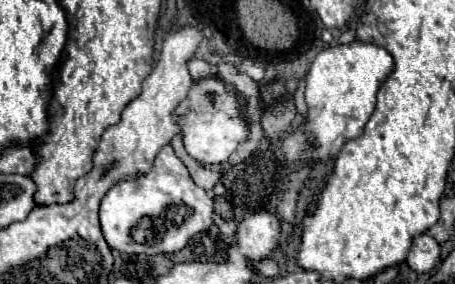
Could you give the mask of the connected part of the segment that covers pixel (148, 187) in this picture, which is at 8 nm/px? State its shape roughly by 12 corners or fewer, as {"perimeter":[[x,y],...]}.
{"perimeter":[[170,146],[100,202],[124,254],[182,250],[214,202]]}

